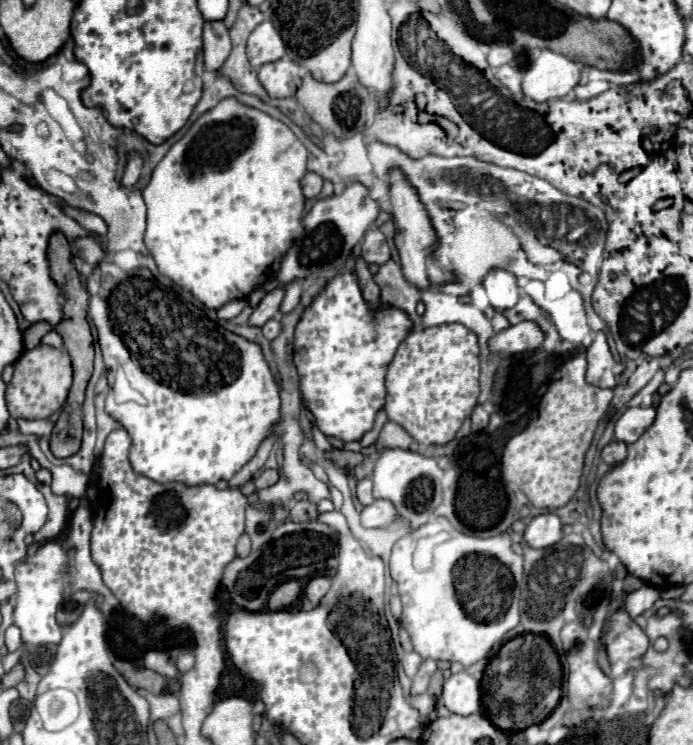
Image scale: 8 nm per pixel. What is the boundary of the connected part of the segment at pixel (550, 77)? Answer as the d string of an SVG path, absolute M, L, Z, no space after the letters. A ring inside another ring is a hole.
M542 50L534 64L524 72L522 90L526 98L546 102L566 98L580 80L580 68L564 54Z

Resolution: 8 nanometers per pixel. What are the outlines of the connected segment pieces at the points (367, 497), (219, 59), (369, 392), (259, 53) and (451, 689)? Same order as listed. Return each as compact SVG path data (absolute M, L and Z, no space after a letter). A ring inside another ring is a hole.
M366 476L366 478L362 478L362 480L358 480L358 500L364 504L364 506L368 506L368 504L372 504L374 502L374 496L372 496L372 480Z
M224 22L204 24L204 66L208 72L218 72L230 54L230 36Z
M356 272L336 274L310 302L310 306L304 308L302 318L298 320L294 330L294 366L300 376L302 404L314 414L316 426L324 436L338 438L342 442L354 442L360 440L368 430L372 430L376 414L382 410L386 398L386 368L392 362L398 344L410 332L412 320L406 312L390 304L372 308L364 300Z
M268 20L256 26L256 30L248 38L248 60L254 68L280 60L284 56L284 50L286 48L278 30Z
M468 672L452 674L444 682L442 700L450 712L460 714L460 716L468 716L468 714L482 710L482 706L480 706L480 684Z

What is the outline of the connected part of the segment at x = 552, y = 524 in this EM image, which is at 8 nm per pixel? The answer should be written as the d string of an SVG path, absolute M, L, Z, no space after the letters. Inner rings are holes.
M540 514L526 526L524 540L530 548L550 548L562 538L562 522L556 514Z

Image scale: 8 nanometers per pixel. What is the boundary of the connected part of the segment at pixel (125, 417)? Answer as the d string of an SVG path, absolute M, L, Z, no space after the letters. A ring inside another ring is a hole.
M100 262L92 268L92 272L86 278L86 290L90 294L90 308L88 308L88 316L92 318L96 330L98 330L98 342L102 340L102 354L104 354L104 362L106 362L106 374L108 374L108 384L110 384L110 394L106 398L106 412L116 418L124 430L128 430L130 438L132 438L132 452L130 452L130 464L138 474L144 474L146 478L152 478L156 482L188 482L190 486L196 486L196 482L208 482L208 484L216 484L218 480L230 480L254 454L258 444L272 432L274 424L280 422L280 396L278 396L278 384L262 356L260 346L256 346L254 342L248 342L232 332L228 332L226 328L222 328L220 324L212 322L200 308L196 308L190 302L180 300L180 296L174 290L164 288L162 284L158 284L158 280L146 270L134 270L134 272L126 272L116 264L110 262ZM116 370L122 370L126 374L126 388L130 388L132 392L128 392L124 400L120 400L116 396Z

